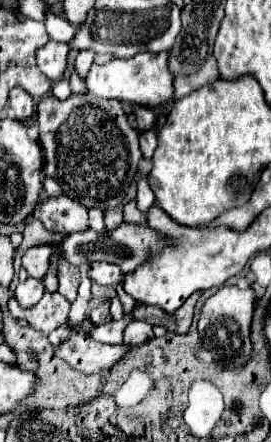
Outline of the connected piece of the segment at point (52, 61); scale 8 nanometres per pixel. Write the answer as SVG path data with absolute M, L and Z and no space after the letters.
M49 40L47 46L39 48L35 58L37 58L37 66L39 70L53 82L63 78L65 66L67 66L67 54L69 54L69 46L63 42L55 42Z

